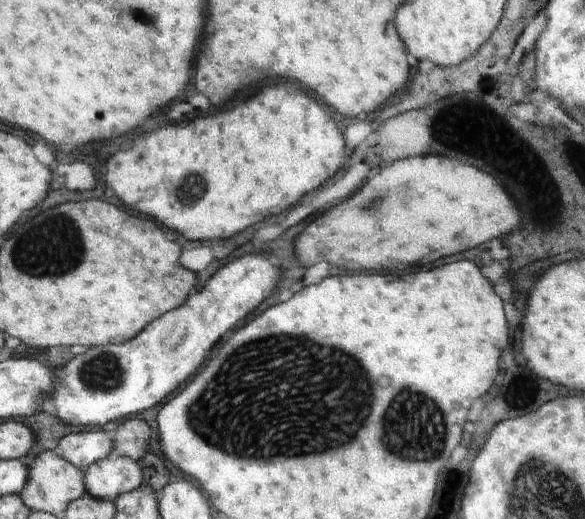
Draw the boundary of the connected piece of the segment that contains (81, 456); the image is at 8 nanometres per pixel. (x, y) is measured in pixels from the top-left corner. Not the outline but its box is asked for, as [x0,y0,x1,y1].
[57,430,112,469]

